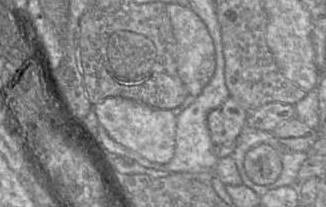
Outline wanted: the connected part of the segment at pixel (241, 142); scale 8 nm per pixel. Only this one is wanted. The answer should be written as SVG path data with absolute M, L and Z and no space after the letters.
M247 125L243 127L236 139L236 147L231 156L236 163L243 184L250 189L253 187L253 183L250 182L244 168L245 154L250 148L258 144L269 144L276 149L280 155L285 152L285 150L288 150L288 148L285 148L286 146L282 145L276 139L272 132L257 130Z

